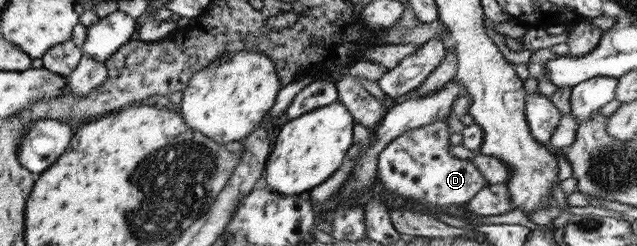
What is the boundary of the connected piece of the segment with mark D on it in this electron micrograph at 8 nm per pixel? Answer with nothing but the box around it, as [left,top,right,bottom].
[378,119,487,213]

